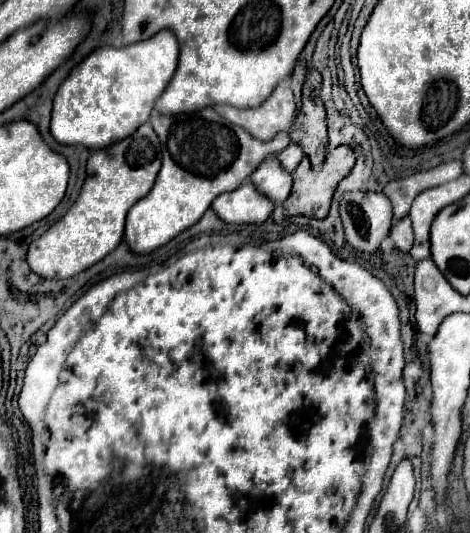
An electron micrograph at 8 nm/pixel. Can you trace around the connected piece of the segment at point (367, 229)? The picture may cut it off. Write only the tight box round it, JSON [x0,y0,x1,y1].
[340,192,392,254]

